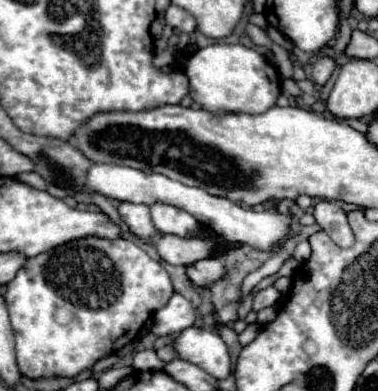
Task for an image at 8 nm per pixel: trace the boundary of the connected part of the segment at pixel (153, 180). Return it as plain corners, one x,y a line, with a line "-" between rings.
95,164
91,166
87,174
87,188
93,192
99,192
107,198
115,198
121,202
133,202
133,204
147,204
153,206
157,202
171,204
177,208
187,210
195,220
203,226
213,228
213,232
233,244
249,244
261,250
271,250
279,240
287,236
289,230
289,216
283,216
279,212
267,212
259,208
243,208
227,198
211,196
201,188
185,186
181,182
175,182
163,174
143,174
141,170
131,170
127,166
115,166
115,164

